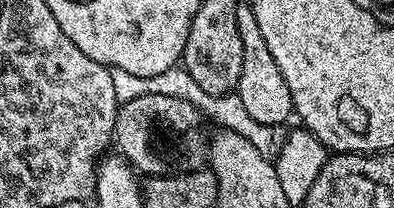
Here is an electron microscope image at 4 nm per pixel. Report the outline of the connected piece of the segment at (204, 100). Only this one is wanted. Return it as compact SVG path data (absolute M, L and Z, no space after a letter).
M182 65L169 68L169 72L160 72L157 76L133 76L133 72L121 72L120 70L111 70L111 75L113 76L115 99L120 104L129 100L137 100L137 96L149 96L150 94L177 96L177 100L185 100L193 104L204 119L211 121L212 118L217 124L216 127L237 132L237 136L245 136L245 140L249 140L249 144L253 144L253 148L257 148L257 152L261 152L267 158L274 159L275 155L281 152L287 139L288 131L283 126L270 126L253 120L253 116L249 116L248 110L245 109L245 104L241 104L241 96L237 92L230 94L209 92L206 88L201 88L201 84L197 84L197 80L193 80L193 76L189 76L189 72L183 69Z

